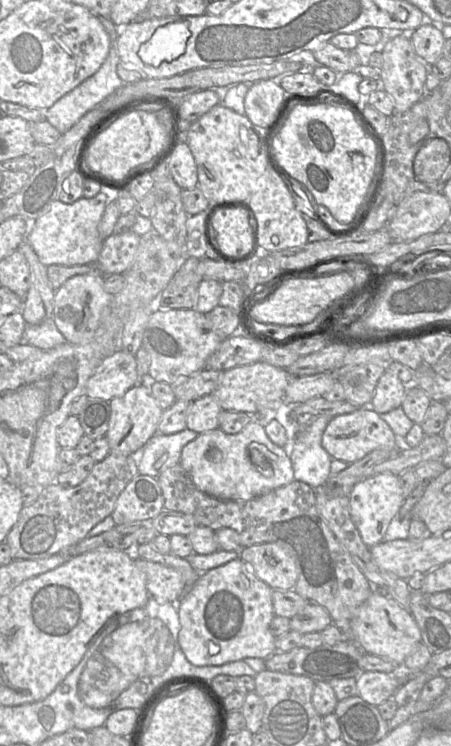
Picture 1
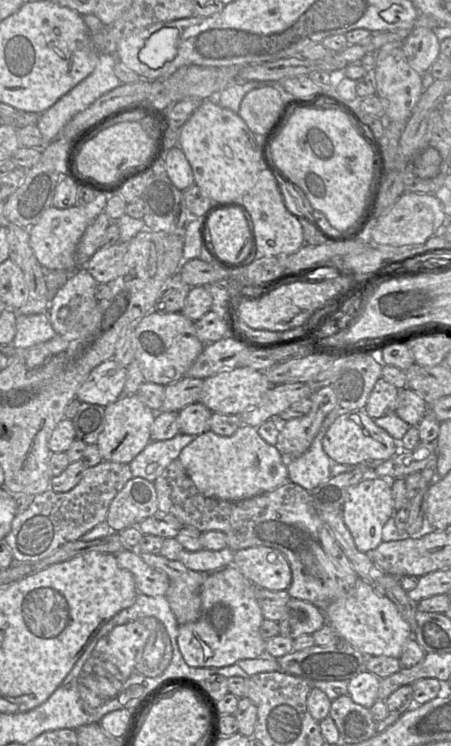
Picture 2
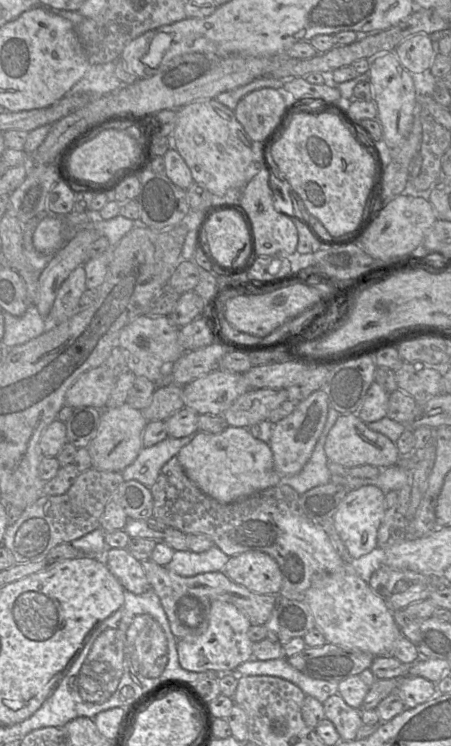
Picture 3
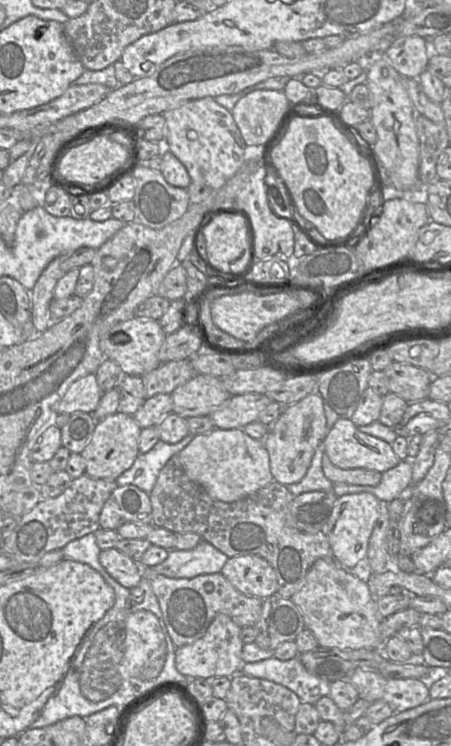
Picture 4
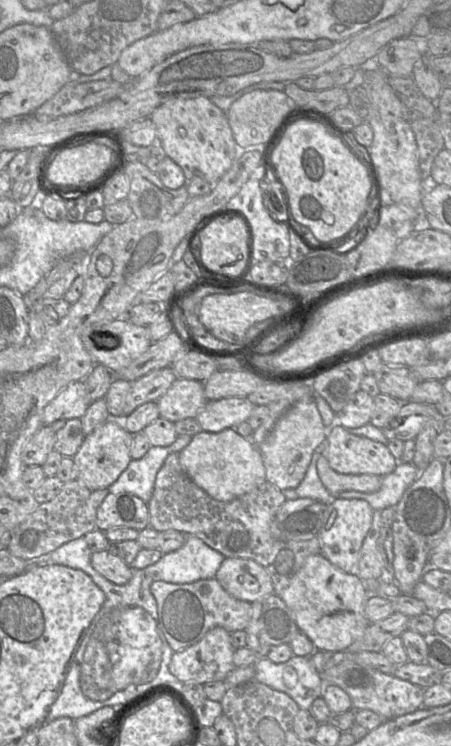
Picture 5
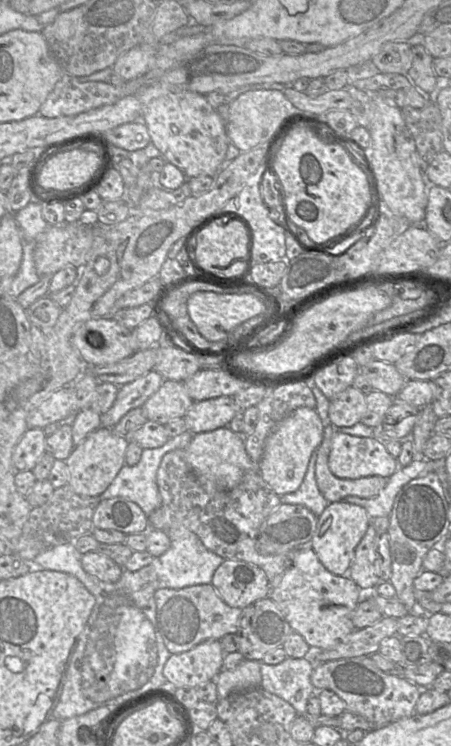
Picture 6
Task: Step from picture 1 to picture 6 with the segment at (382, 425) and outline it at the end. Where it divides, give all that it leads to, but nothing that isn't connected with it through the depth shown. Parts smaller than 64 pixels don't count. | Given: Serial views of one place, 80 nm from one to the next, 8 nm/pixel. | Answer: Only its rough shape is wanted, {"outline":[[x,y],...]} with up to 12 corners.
{"outline":[[334,431],[336,477],[388,479],[398,466],[381,441]]}

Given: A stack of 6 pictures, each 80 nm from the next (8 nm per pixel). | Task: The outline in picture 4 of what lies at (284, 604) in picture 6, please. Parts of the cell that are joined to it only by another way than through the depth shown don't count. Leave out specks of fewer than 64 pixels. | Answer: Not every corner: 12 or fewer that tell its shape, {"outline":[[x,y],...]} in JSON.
{"outline":[[315,561],[290,600],[319,646],[381,649],[365,582]]}

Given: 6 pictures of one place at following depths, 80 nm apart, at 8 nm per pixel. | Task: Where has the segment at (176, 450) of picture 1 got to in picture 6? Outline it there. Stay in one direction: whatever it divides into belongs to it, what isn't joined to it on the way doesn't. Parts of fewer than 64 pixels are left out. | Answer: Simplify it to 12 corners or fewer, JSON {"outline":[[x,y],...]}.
{"outline":[[186,431],[143,449],[99,495],[123,497],[148,516],[161,503],[157,471],[163,456],[185,449]]}

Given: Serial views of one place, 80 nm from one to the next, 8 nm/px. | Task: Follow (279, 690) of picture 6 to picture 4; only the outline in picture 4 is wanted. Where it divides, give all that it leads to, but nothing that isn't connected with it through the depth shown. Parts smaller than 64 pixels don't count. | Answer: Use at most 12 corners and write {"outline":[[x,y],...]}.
{"outline":[[298,657],[243,663],[240,673],[280,684],[314,705],[330,684]]}

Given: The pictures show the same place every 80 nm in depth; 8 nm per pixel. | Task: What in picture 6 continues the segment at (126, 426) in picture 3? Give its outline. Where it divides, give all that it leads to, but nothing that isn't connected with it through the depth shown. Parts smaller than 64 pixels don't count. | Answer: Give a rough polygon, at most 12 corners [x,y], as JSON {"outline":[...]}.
{"outline":[[100,427],[65,463],[68,485],[101,495],[125,465],[129,440]]}

